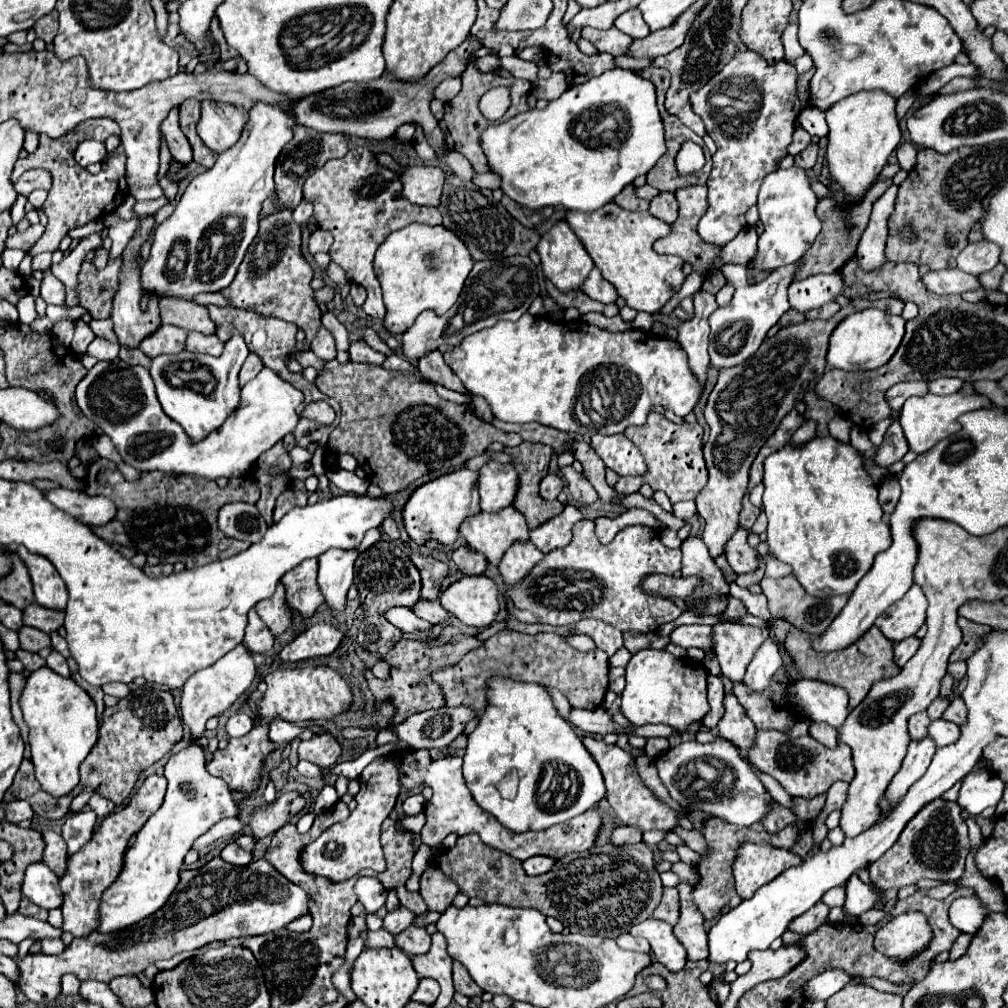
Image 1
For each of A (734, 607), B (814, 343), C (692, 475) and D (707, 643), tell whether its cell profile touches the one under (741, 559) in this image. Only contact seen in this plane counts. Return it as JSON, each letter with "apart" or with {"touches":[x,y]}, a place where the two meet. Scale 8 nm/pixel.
{"A":"apart","B":{"touches":[729,539]},"C":"apart","D":"apart"}

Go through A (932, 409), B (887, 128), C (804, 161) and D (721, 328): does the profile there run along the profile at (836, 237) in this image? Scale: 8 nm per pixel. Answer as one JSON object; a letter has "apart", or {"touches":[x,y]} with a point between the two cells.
{"A":"apart","B":{"touches":[868,190]},"C":"apart","D":{"touches":[795,271]}}

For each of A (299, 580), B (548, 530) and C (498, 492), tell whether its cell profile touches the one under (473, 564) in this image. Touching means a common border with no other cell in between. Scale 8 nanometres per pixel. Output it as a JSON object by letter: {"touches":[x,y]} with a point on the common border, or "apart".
{"A":"apart","B":"apart","C":"apart"}

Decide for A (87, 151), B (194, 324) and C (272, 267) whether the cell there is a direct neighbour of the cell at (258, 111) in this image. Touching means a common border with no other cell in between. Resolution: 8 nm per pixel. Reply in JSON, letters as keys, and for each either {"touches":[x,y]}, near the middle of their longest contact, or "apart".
{"A":"apart","B":{"touches":[176,298]},"C":{"touches":[243,257]}}

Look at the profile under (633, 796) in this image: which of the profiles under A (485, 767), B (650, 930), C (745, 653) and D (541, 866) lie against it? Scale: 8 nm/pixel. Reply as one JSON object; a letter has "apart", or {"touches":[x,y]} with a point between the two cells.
{"A":{"touches":[596,763]},"B":"apart","C":"apart","D":"apart"}

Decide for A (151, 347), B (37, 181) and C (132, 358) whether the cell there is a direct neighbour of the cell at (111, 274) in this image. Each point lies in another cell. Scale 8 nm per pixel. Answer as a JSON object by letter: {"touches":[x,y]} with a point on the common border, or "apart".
{"A":"apart","B":"apart","C":"apart"}

